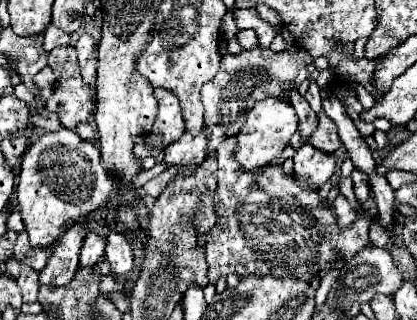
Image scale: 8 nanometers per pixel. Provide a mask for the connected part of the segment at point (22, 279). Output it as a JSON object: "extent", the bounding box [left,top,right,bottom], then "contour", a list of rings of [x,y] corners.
{"extent":[17,262,39,302],"contour":[[[21,262],[21,276],[17,278],[23,302],[37,302],[37,292],[39,292],[39,274],[29,268],[27,264]]]}

